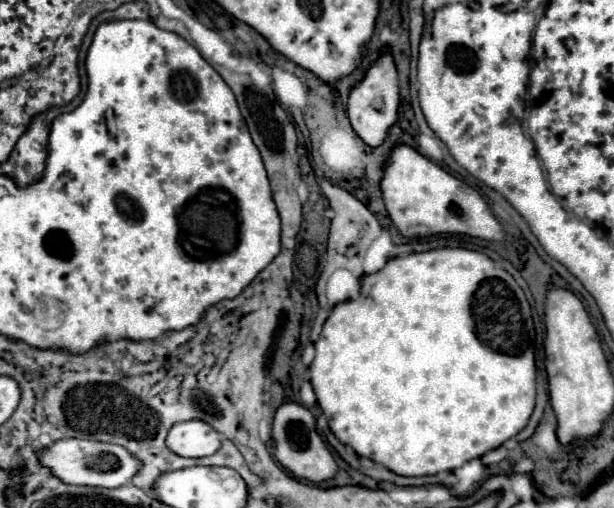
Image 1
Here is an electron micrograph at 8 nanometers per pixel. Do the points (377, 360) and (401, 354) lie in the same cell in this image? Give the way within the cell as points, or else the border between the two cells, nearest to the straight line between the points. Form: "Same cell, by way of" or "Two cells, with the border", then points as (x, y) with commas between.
Same cell, by way of (389, 354)

